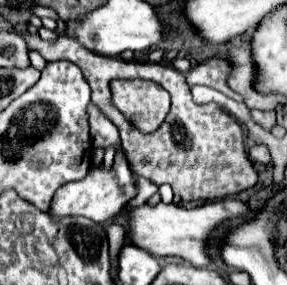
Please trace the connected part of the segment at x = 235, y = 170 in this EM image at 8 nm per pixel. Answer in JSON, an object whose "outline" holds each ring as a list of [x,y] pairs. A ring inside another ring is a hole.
{"outline":[[[23,32],[21,36],[27,40],[27,46],[31,50],[37,50],[47,62],[69,60],[77,64],[81,72],[85,72],[85,80],[89,80],[91,86],[91,100],[117,126],[125,158],[135,174],[151,180],[157,186],[169,184],[183,202],[217,200],[217,198],[221,200],[225,196],[239,194],[257,184],[257,168],[251,162],[249,152],[245,150],[245,130],[241,122],[237,122],[217,104],[203,104],[203,106],[195,104],[189,86],[185,82],[185,76],[175,68],[163,64],[139,64],[139,62],[125,62],[121,58],[99,56],[79,46],[77,40],[73,40],[71,36],[61,36],[57,38],[55,44],[45,42],[29,32]],[[113,78],[153,80],[171,94],[171,112],[157,132],[147,136],[141,134],[125,120],[125,116],[119,110],[115,110],[115,106],[111,104],[111,90],[109,90],[109,82]]]}

